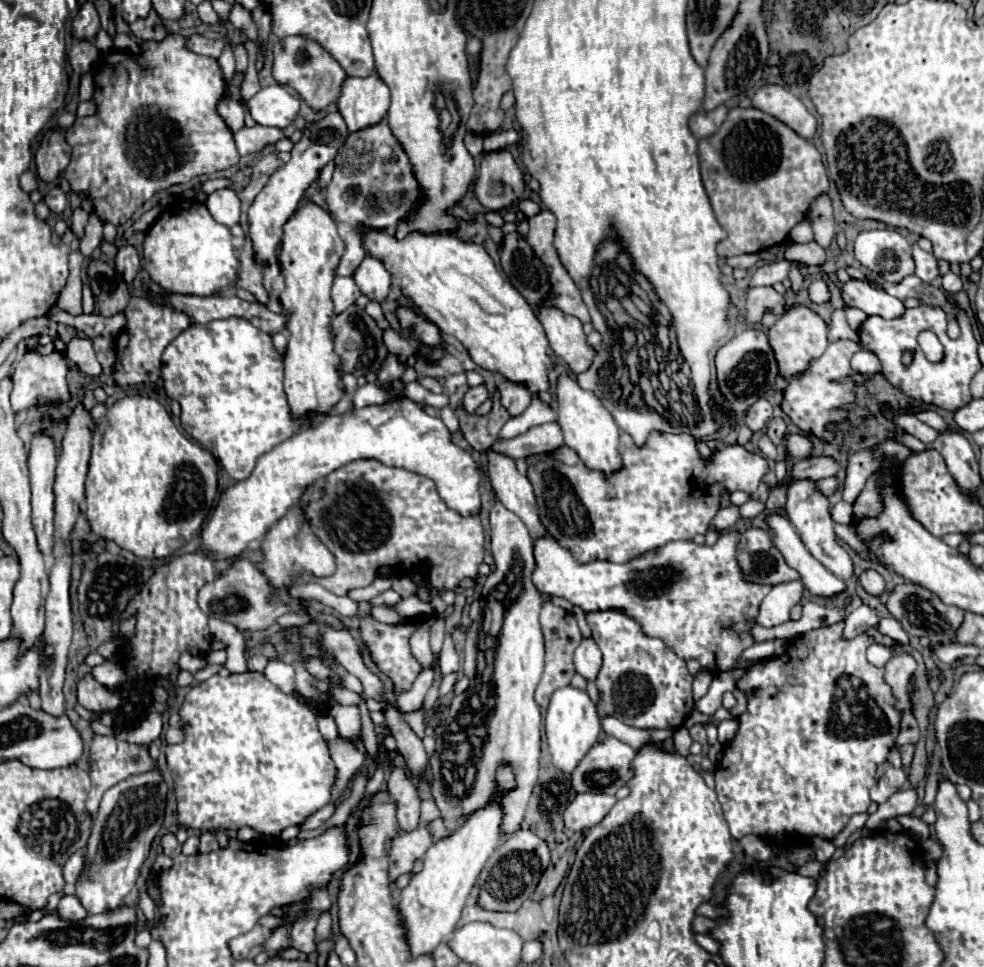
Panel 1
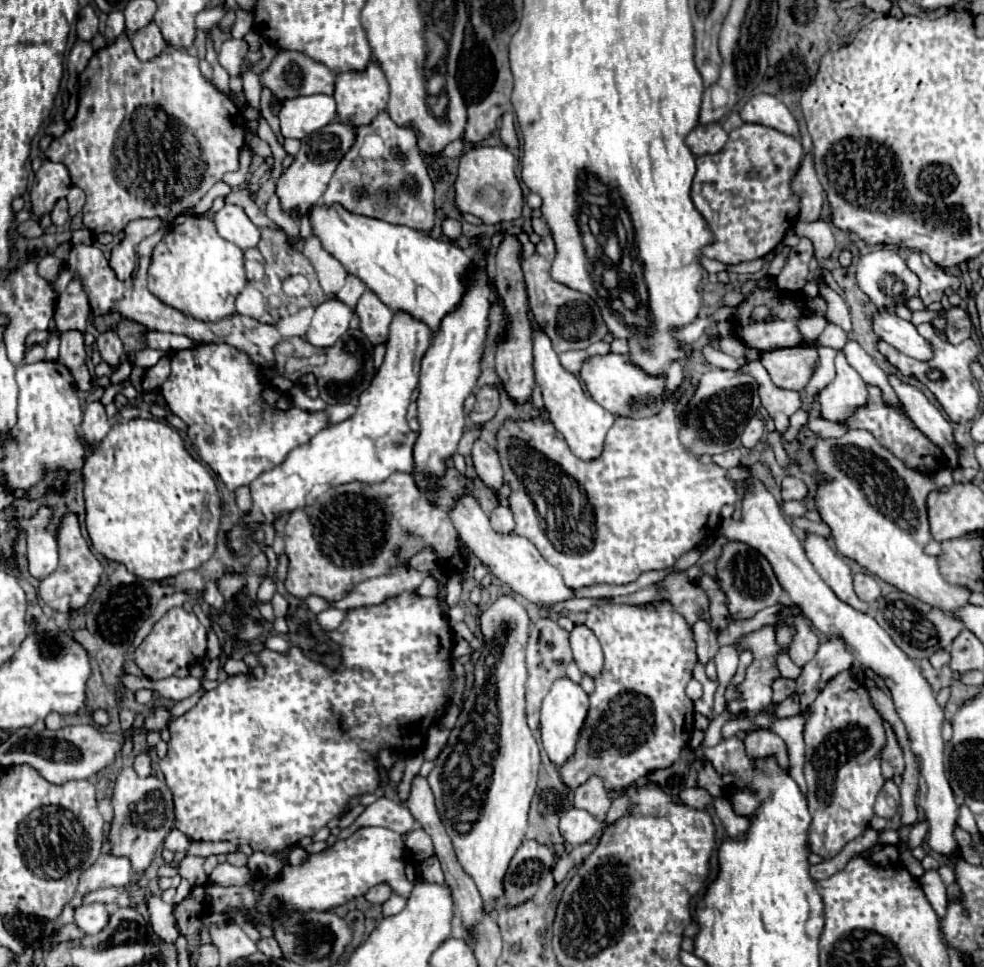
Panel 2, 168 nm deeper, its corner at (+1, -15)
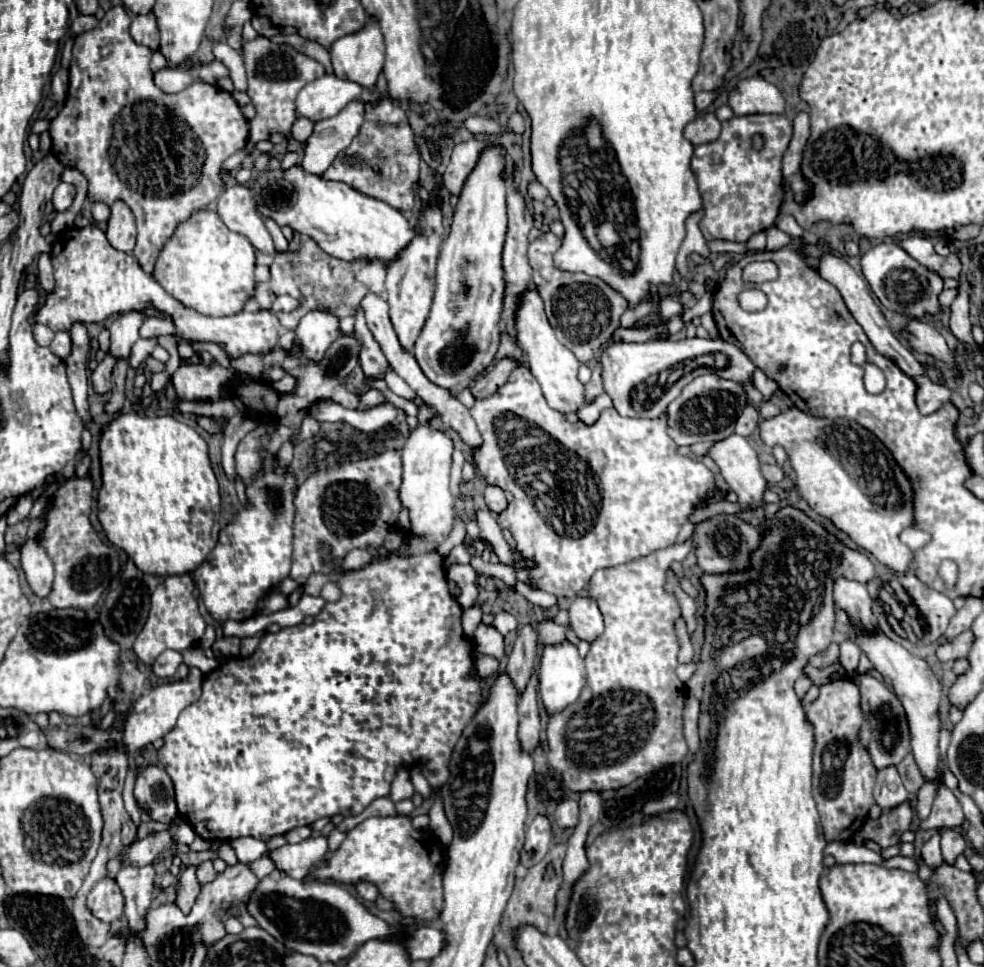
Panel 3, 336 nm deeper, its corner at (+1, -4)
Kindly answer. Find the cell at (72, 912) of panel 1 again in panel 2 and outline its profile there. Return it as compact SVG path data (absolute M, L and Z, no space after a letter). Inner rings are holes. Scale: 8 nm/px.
M91 903L91 905L83 905L75 911L75 923L77 927L87 933L87 935L97 935L99 931L103 931L109 923L109 911L103 903Z

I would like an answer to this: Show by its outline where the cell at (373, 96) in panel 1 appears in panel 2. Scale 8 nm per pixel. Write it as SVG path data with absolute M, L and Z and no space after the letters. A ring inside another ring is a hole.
M369 61L369 65L363 71L347 71L347 73L337 73L335 77L335 93L333 93L335 101L337 101L337 113L343 119L343 123L359 127L359 125L367 125L375 119L377 113L381 113L387 107L387 99L389 99L389 83L381 71L381 67L377 65L377 61Z

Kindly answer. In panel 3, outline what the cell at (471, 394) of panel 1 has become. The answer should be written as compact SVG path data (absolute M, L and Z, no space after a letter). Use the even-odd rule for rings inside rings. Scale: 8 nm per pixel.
M499 360L491 370L487 370L483 376L479 376L471 388L475 398L489 398L493 396L509 378L517 364L513 360Z

